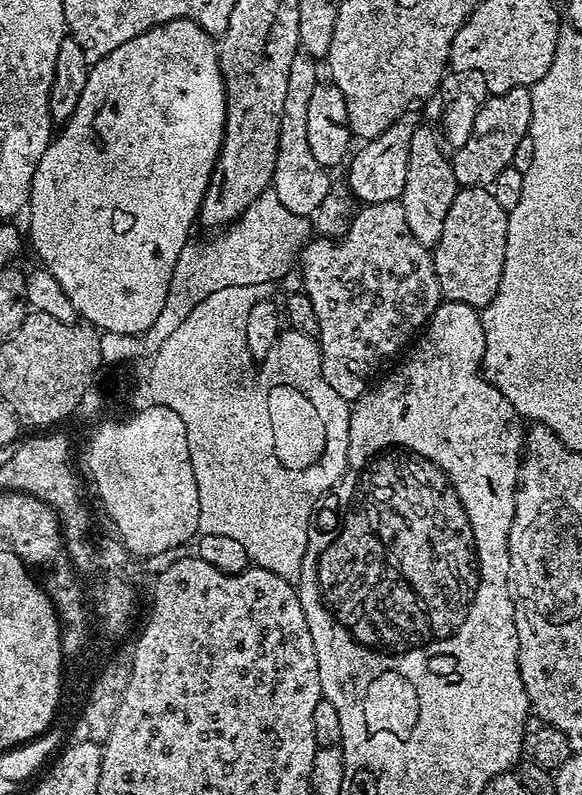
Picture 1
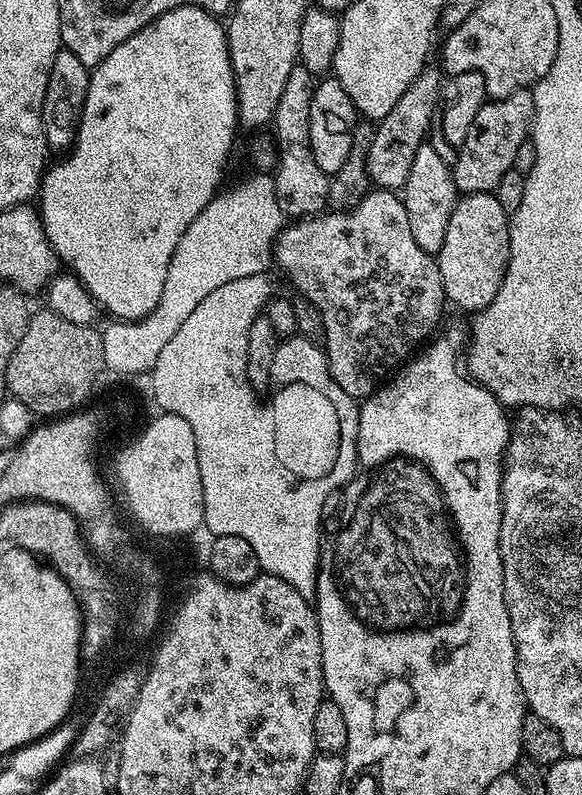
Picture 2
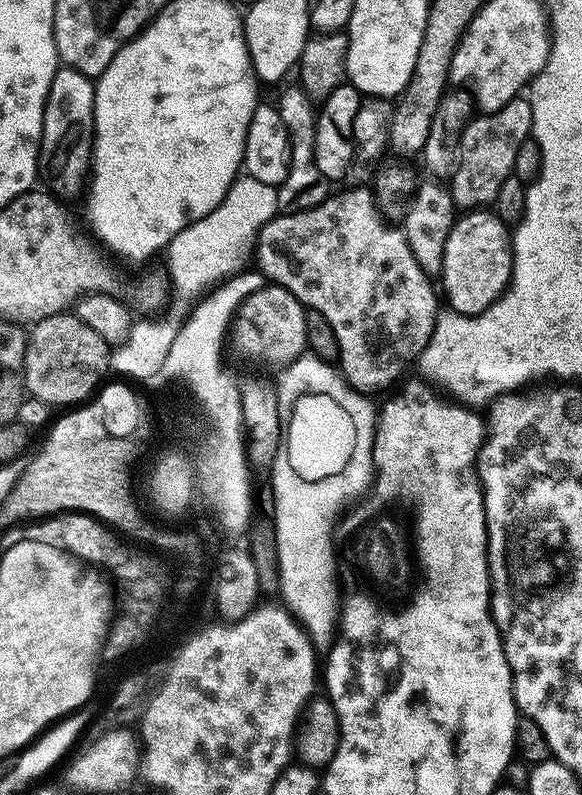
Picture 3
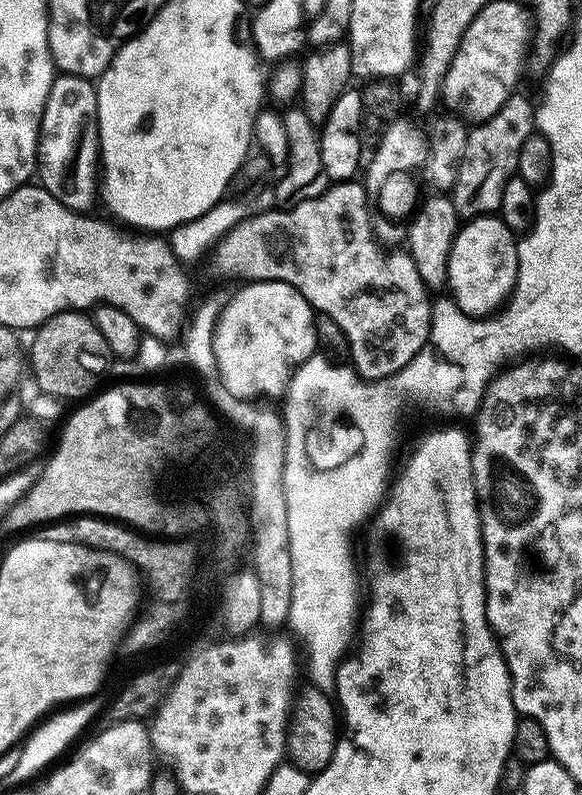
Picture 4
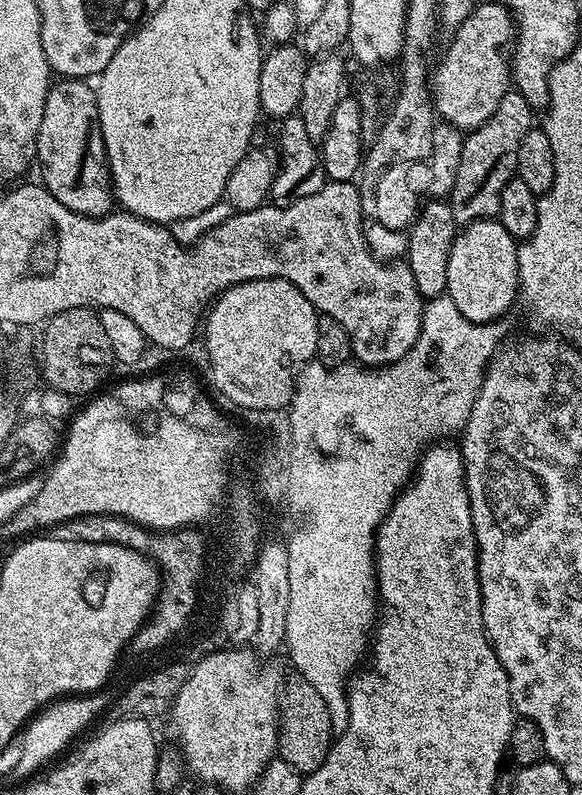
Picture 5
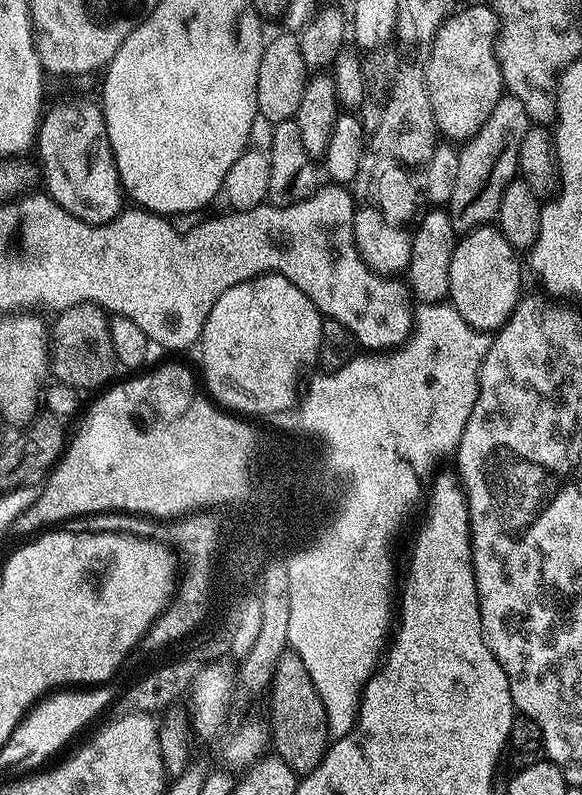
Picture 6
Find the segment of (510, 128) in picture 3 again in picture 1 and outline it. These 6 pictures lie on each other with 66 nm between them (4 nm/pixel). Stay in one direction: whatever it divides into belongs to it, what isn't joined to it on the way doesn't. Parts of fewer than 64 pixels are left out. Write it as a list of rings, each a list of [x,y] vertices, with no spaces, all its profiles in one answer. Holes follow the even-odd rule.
[[[528,88],[506,90],[497,96],[489,95],[474,118],[474,130],[461,148],[451,153],[450,159],[457,185],[466,188],[488,188],[499,172],[512,163],[514,148],[532,126],[532,93]]]

